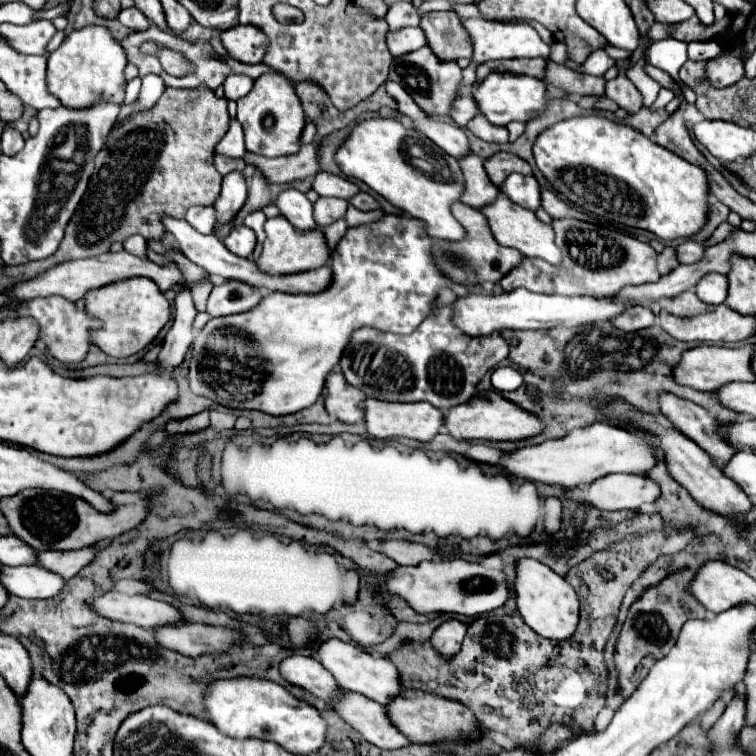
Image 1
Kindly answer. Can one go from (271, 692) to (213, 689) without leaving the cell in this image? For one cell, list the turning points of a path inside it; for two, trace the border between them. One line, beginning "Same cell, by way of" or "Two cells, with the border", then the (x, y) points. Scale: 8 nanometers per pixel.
Same cell, by way of (242, 693)

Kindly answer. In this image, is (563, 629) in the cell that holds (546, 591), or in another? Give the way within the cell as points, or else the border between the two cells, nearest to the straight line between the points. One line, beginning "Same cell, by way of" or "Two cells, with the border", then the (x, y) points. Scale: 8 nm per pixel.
Same cell, by way of (561, 627)

